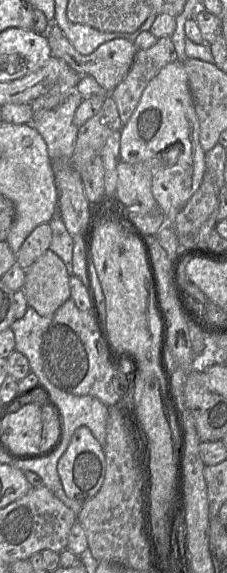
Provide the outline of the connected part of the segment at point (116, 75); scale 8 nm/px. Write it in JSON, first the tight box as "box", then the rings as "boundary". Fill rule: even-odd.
{"box":[46,19,138,92],"boundary":[[[52,19],[48,21],[46,29],[46,39],[51,49],[51,55],[64,60],[71,68],[80,75],[90,75],[104,87],[108,92],[111,92],[115,87],[127,76],[135,54],[138,49],[134,42],[125,38],[116,38],[100,45],[89,55],[83,55],[77,52],[74,46],[64,35],[62,29]]]}

